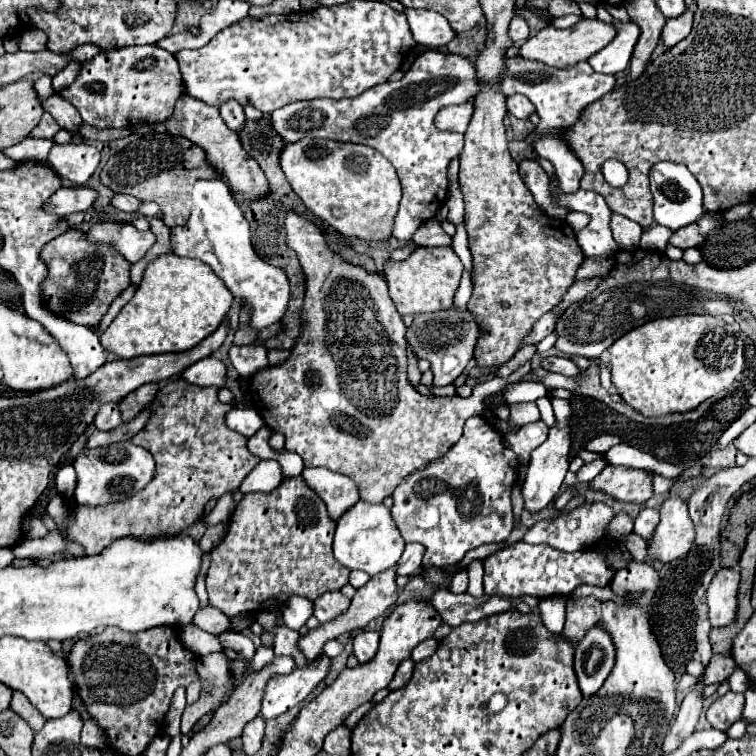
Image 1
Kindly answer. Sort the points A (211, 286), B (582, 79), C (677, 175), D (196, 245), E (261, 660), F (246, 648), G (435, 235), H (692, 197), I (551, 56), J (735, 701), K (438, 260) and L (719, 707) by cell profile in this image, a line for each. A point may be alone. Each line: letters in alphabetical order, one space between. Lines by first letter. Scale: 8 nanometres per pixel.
A
B
C H
D
E
F
G
I
J L
K

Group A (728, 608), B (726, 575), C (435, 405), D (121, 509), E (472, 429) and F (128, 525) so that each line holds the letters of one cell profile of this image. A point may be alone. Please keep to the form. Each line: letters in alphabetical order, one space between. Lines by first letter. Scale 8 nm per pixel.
A B
C
D F
E

